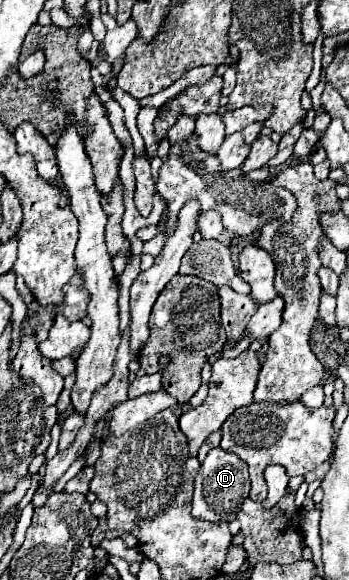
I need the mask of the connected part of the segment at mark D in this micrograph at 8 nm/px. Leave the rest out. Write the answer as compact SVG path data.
M211 448L207 458L201 464L201 470L195 478L193 492L193 516L203 520L235 520L241 502L249 496L249 472L247 466L237 454L223 448Z

